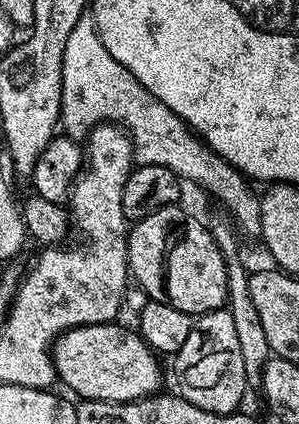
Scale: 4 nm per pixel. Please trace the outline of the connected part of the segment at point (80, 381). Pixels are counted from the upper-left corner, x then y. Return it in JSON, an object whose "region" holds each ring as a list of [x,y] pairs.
{"region":[[[111,322],[108,324],[89,324],[88,326],[80,326],[79,328],[68,330],[63,336],[59,336],[58,339],[54,341],[52,351],[54,353],[54,368],[58,372],[58,380],[61,381],[61,383],[66,383],[67,386],[78,395],[78,398],[81,398],[82,400],[107,400],[108,402],[123,404],[124,402],[132,402],[133,400],[143,400],[146,396],[155,395],[155,393],[161,389],[158,387],[162,384],[162,368],[158,365],[159,357],[156,355],[154,349],[147,346],[145,340],[138,335],[133,327],[121,328],[120,325],[121,323]]]}

